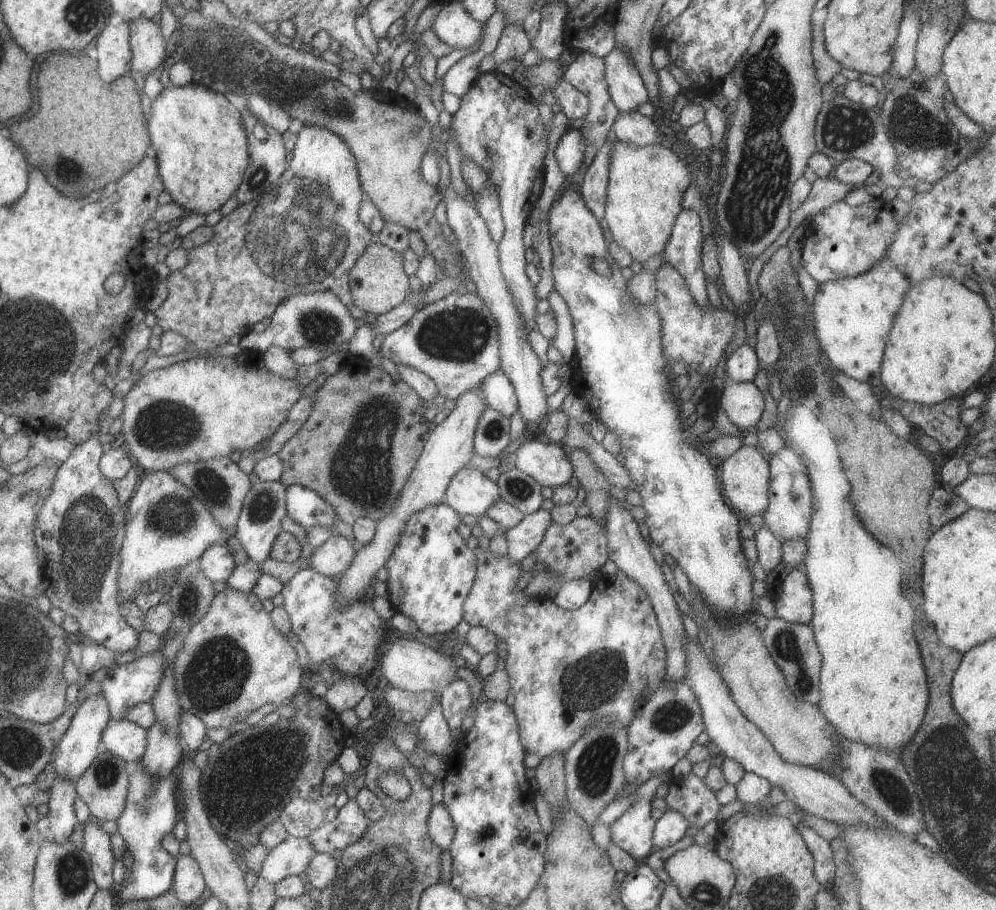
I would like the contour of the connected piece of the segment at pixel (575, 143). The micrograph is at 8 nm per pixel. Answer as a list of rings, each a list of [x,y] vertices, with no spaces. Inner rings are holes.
[[[567,128],[559,137],[554,150],[554,157],[559,170],[566,176],[575,174],[583,164],[583,150],[586,140],[577,128]]]

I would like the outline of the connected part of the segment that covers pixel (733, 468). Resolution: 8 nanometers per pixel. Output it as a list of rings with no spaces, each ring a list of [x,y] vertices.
[[[741,445],[725,460],[716,463],[721,491],[727,504],[742,520],[751,515],[762,514],[768,503],[769,467],[767,460],[756,447]]]

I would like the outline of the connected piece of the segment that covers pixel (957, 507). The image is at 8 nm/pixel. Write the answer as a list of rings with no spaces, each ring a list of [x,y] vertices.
[[[936,486],[931,494],[931,500],[927,504],[927,514],[933,524],[933,528],[939,528],[950,520],[961,516],[970,506],[960,499],[953,491]]]

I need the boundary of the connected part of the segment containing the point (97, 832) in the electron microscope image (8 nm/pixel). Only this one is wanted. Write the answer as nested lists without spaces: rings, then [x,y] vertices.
[[[95,821],[84,825],[84,849],[88,852],[92,877],[99,889],[112,890],[112,864],[114,863],[111,847],[109,847],[110,832],[104,831]]]

